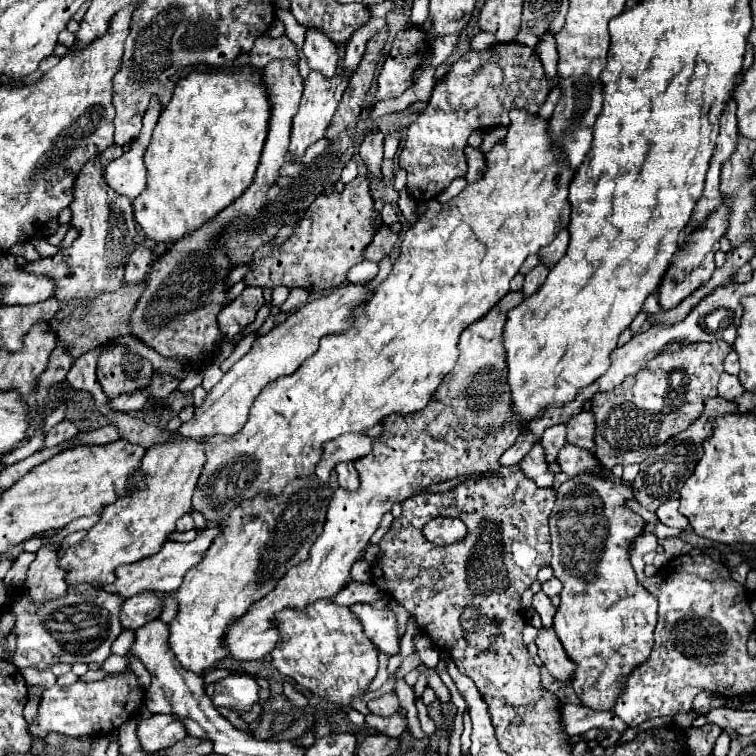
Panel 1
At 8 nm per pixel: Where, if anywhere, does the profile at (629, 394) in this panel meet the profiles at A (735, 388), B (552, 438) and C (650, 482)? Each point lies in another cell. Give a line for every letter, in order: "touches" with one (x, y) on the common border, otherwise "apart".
A: touches (718, 383)
B: apart
C: touches (683, 430)

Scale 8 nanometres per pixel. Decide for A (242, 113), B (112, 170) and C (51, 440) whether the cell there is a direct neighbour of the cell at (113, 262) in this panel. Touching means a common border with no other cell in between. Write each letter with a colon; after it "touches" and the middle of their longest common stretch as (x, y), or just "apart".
A: touches (134, 212)
B: touches (110, 185)
C: apart

